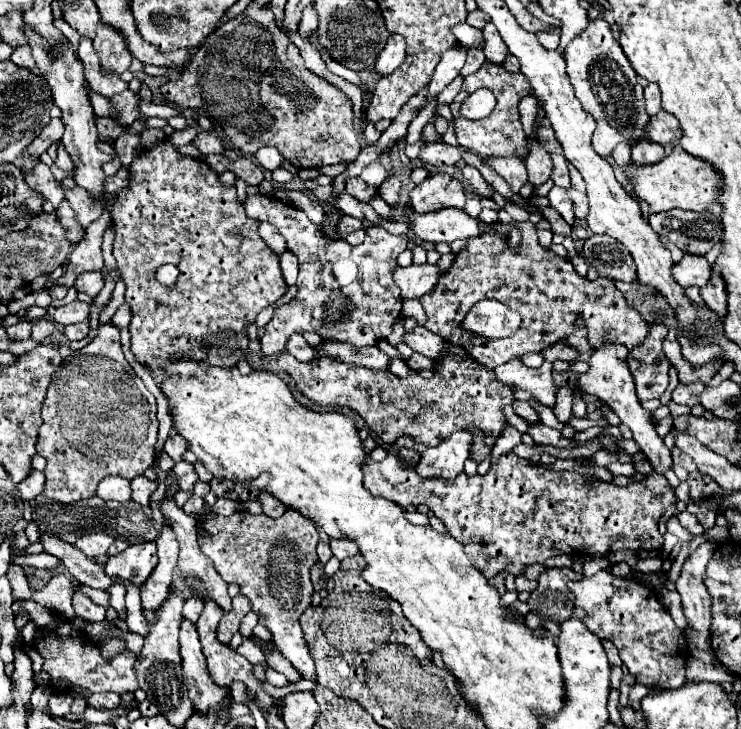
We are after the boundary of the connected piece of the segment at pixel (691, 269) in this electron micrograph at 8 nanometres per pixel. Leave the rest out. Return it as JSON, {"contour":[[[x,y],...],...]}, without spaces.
{"contour":[[[686,254],[680,260],[680,264],[674,266],[674,272],[676,272],[676,282],[682,288],[704,286],[704,284],[708,284],[708,280],[712,276],[712,266],[708,264],[708,260],[704,256]]]}

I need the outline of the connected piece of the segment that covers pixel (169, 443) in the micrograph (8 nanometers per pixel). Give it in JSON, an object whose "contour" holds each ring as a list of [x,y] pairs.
{"contour":[[[171,433],[164,444],[164,451],[176,462],[181,459],[184,452],[188,450],[186,440],[179,434]]]}

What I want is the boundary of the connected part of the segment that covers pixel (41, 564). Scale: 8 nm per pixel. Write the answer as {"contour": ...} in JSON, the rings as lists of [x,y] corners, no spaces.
{"contour":[[[32,554],[32,556],[14,556],[12,564],[18,566],[34,566],[34,568],[44,568],[44,570],[54,570],[60,566],[60,562],[50,556],[50,554]]]}

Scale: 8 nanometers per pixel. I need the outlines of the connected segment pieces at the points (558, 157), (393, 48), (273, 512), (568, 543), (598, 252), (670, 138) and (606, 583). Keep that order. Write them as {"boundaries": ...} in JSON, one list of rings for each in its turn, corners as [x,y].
{"boundaries":[[[[552,154],[552,160],[554,160],[553,183],[557,186],[568,188],[570,186],[570,175],[566,158],[562,154]]],[[[392,34],[384,46],[384,50],[380,52],[378,60],[376,60],[376,72],[380,76],[386,76],[390,74],[392,70],[396,70],[402,60],[406,56],[406,44],[404,44],[404,38],[398,36],[398,34]]],[[[261,492],[258,495],[258,500],[261,503],[263,513],[268,514],[268,516],[280,516],[282,510],[288,508],[288,506],[282,506],[280,500],[276,500],[273,495],[267,492]]],[[[514,452],[501,456],[491,465],[486,476],[466,476],[460,474],[456,480],[420,480],[414,468],[404,468],[398,456],[386,456],[382,462],[370,458],[362,464],[364,488],[372,496],[380,496],[396,502],[402,508],[410,504],[424,504],[436,518],[440,518],[450,534],[464,544],[464,552],[472,558],[476,570],[486,578],[494,578],[498,572],[506,570],[514,576],[524,574],[524,568],[530,564],[544,564],[548,558],[558,554],[580,554],[584,558],[600,558],[620,548],[644,548],[658,550],[662,548],[662,536],[658,532],[658,522],[666,508],[678,498],[674,496],[672,486],[662,474],[652,472],[648,478],[634,482],[626,488],[620,488],[612,482],[600,482],[596,478],[584,478],[578,472],[550,472],[546,468],[534,468],[528,460],[518,458]]],[[[594,234],[582,246],[582,256],[600,274],[620,282],[636,282],[636,264],[628,250],[610,236]]],[[[660,110],[656,116],[650,116],[650,120],[646,124],[646,132],[658,144],[672,142],[676,146],[678,138],[680,138],[680,128],[676,124],[676,118],[664,110]]],[[[600,570],[590,578],[580,578],[578,582],[568,582],[568,588],[574,594],[574,612],[572,616],[582,620],[590,632],[594,632],[602,640],[610,640],[618,652],[622,662],[626,664],[628,672],[636,676],[638,684],[652,688],[652,690],[668,690],[668,688],[680,688],[684,684],[684,672],[686,672],[686,656],[688,646],[684,632],[674,624],[672,616],[666,612],[666,608],[660,604],[658,596],[654,592],[648,592],[646,584],[634,582],[634,578],[616,578],[610,574],[610,570]]]]}

